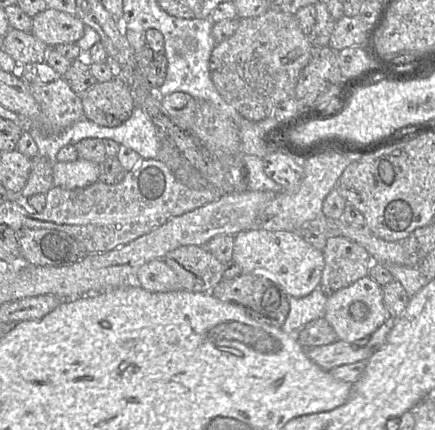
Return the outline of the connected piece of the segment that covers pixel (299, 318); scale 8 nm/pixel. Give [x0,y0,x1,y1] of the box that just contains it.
[282,286,327,335]

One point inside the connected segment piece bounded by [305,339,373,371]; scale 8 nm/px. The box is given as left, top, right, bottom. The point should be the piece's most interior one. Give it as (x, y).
(327, 357)

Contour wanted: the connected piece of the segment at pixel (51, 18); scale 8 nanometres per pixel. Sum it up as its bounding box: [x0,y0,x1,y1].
[31,8,86,48]

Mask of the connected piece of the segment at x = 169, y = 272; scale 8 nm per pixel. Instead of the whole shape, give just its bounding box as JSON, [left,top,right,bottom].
[134,259,181,292]

